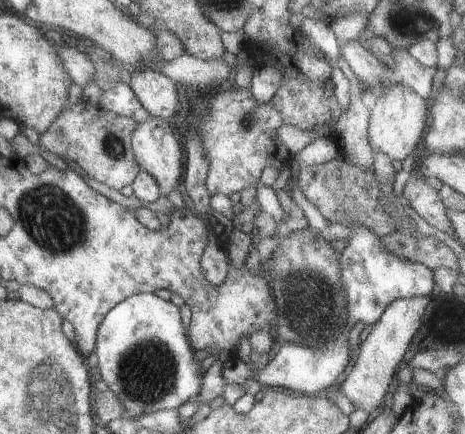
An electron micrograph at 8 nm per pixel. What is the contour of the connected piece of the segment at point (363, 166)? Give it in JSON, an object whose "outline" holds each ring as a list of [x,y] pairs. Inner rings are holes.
{"outline":[[[353,89],[346,112],[336,119],[335,130],[350,164],[360,170],[373,170],[375,152],[368,140],[371,111],[364,105],[362,96],[360,90]]]}

